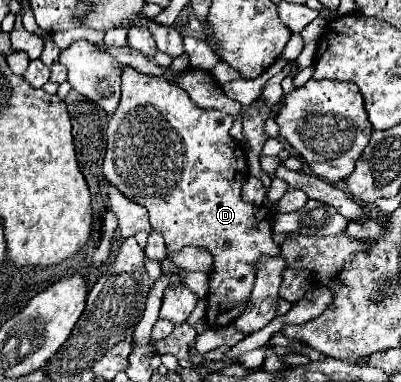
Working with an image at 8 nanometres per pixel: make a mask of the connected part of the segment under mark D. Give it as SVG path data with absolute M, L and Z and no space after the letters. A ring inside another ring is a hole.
M124 67L122 73L122 99L118 103L118 109L114 111L114 115L108 121L108 129L106 129L106 159L104 159L104 177L110 185L114 185L120 193L124 193L126 199L142 205L148 209L148 217L150 217L150 225L154 231L162 231L164 241L166 241L166 249L168 251L180 251L184 247L204 247L214 263L212 263L212 271L210 271L210 281L208 281L208 309L206 309L206 323L212 329L218 327L226 327L230 323L234 323L246 309L248 309L248 301L250 301L250 289L252 289L252 279L256 277L255 264L258 262L260 255L278 255L280 253L280 245L274 243L272 239L272 219L274 219L274 211L266 205L254 205L242 199L240 189L244 179L248 177L248 161L246 161L246 153L242 151L242 147L228 135L228 129L232 127L232 117L228 113L222 111L214 111L214 109L200 109L196 107L196 103L188 97L188 93L172 83L164 83L162 79L152 79L150 75L140 75L138 71L132 71L130 67ZM126 159L130 159L130 171L132 175L128 175L128 179L124 179L126 175Z

